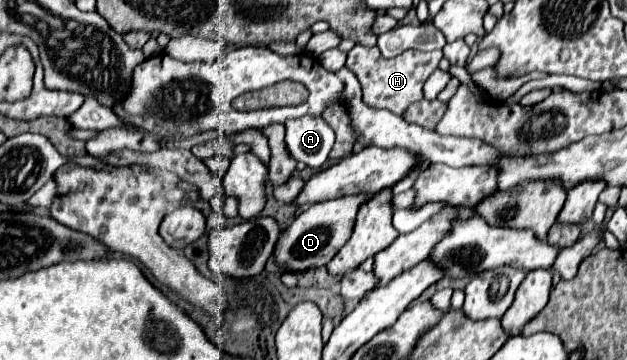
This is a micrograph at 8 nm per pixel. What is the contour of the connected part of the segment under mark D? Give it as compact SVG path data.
M359 193L359 195L351 195L351 197L319 201L319 203L311 205L309 209L305 209L299 217L295 217L291 227L281 233L281 237L275 245L277 265L283 271L293 271L293 273L303 273L307 269L327 265L339 253L339 249L349 241L357 211L371 197L373 197L371 193Z

